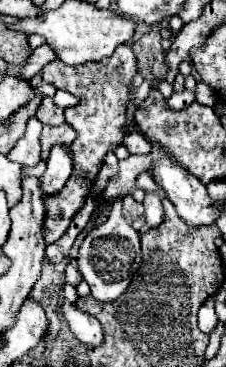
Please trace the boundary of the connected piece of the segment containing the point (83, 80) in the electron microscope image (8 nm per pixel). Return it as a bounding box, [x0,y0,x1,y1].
[41,45,137,215]

